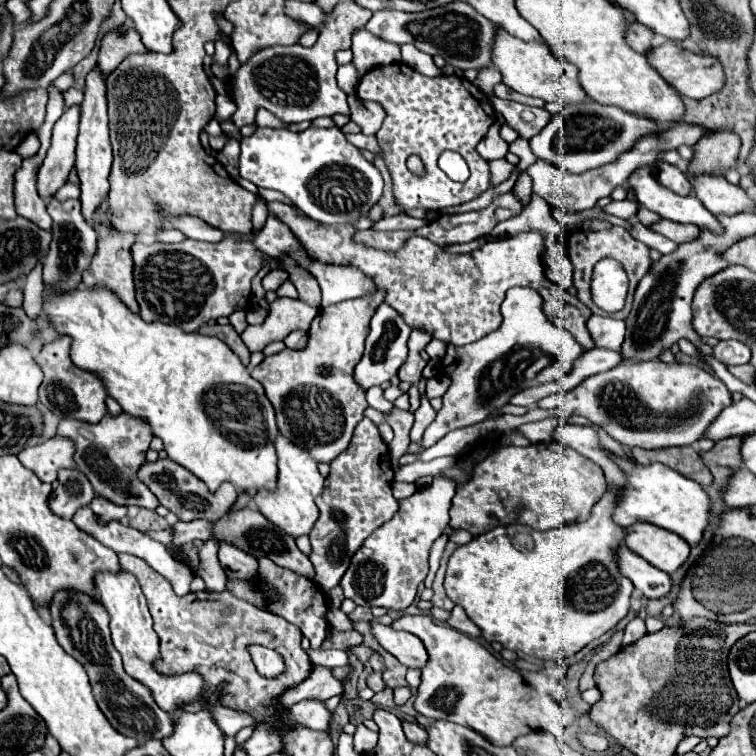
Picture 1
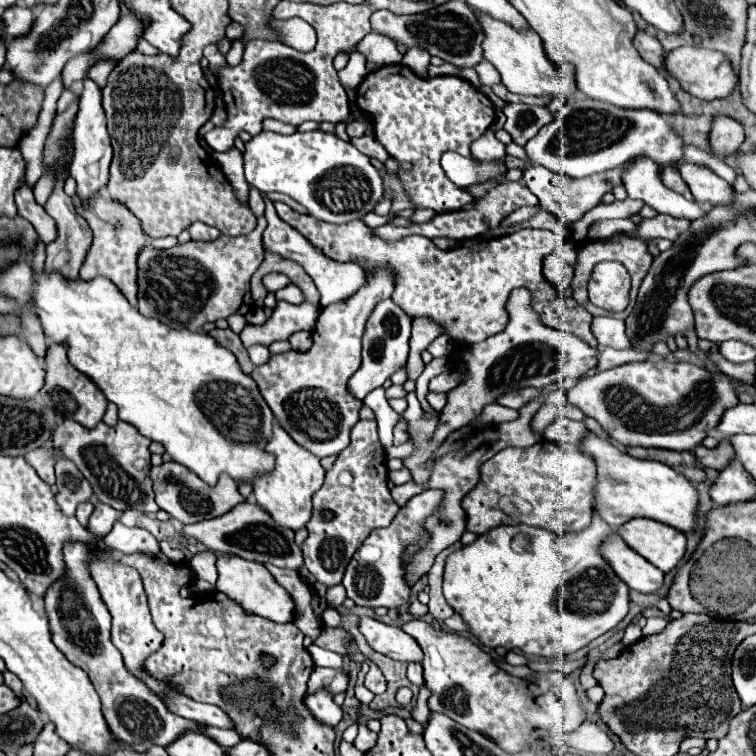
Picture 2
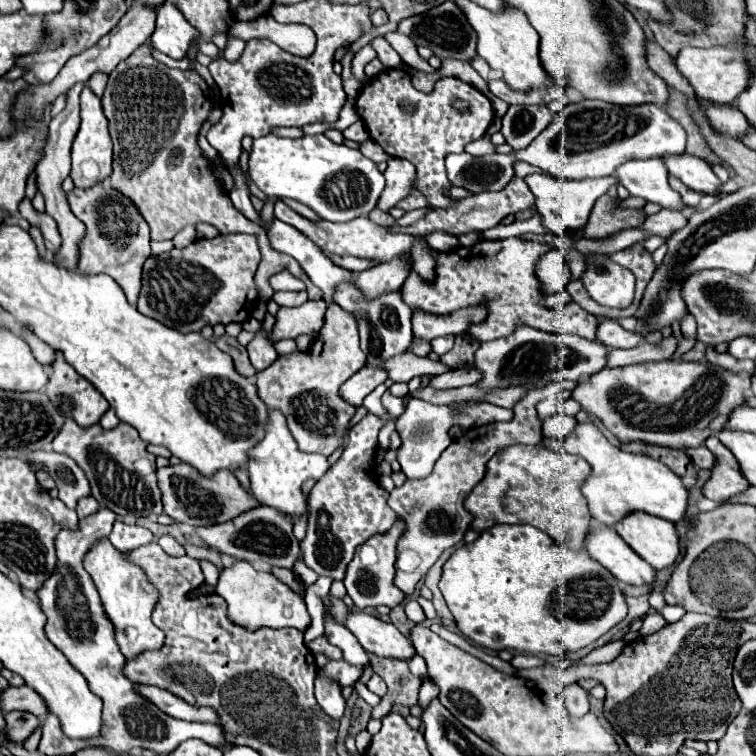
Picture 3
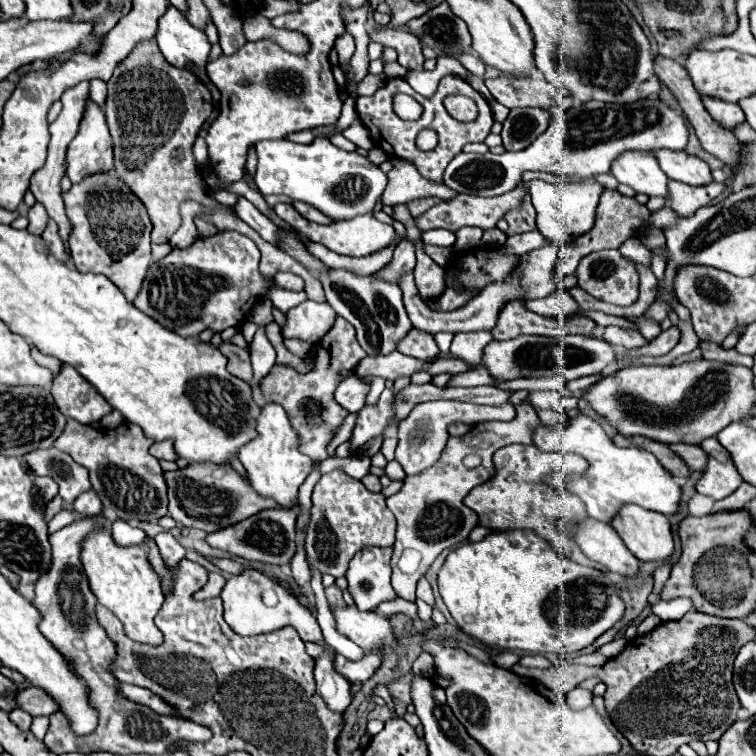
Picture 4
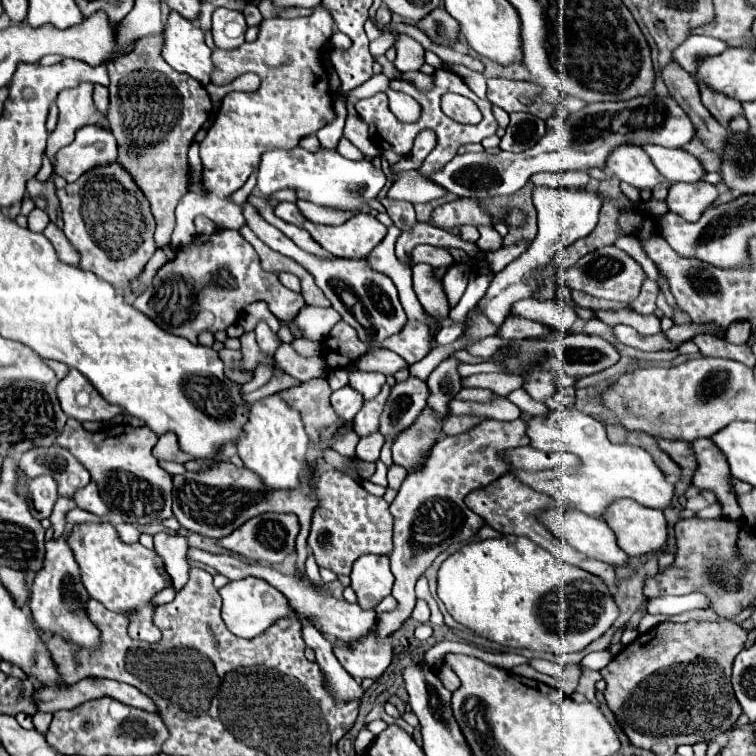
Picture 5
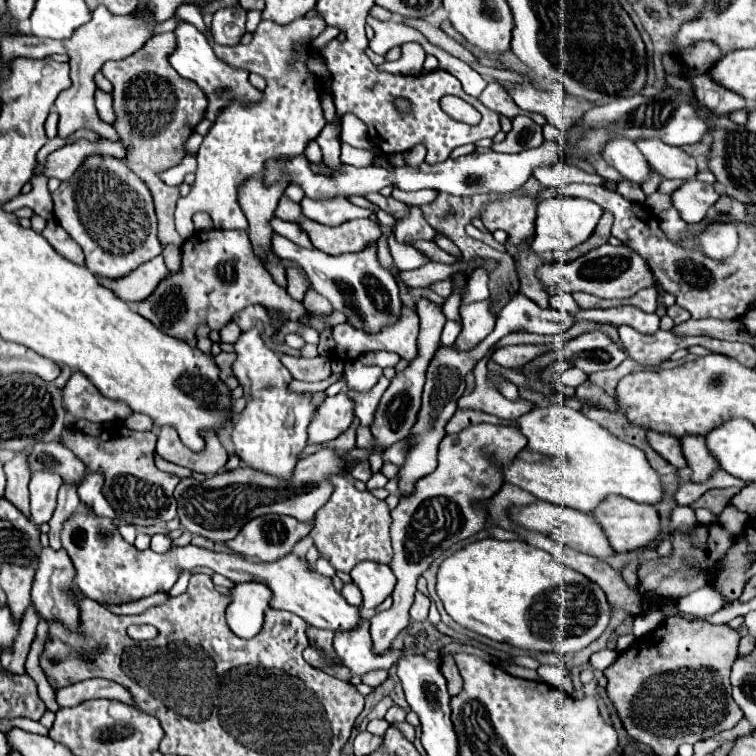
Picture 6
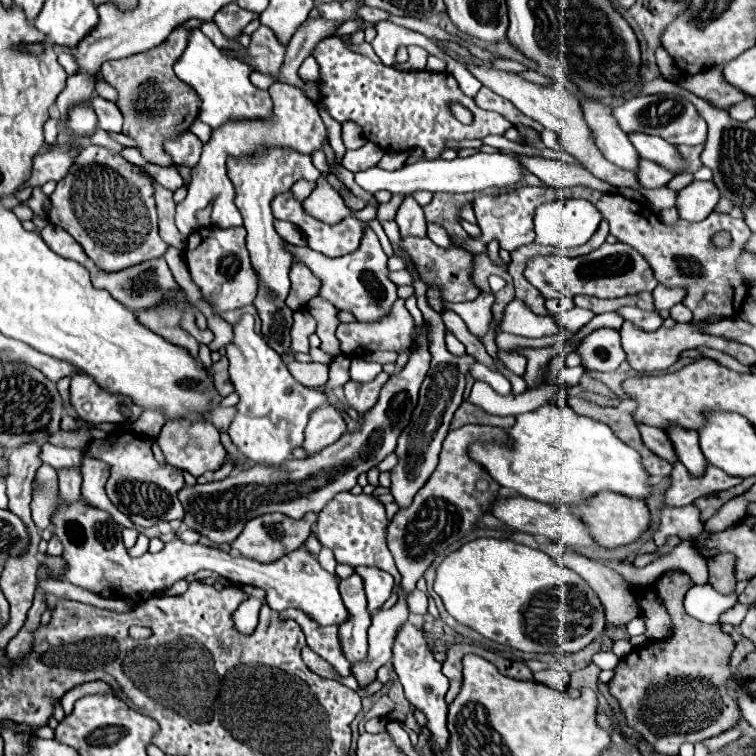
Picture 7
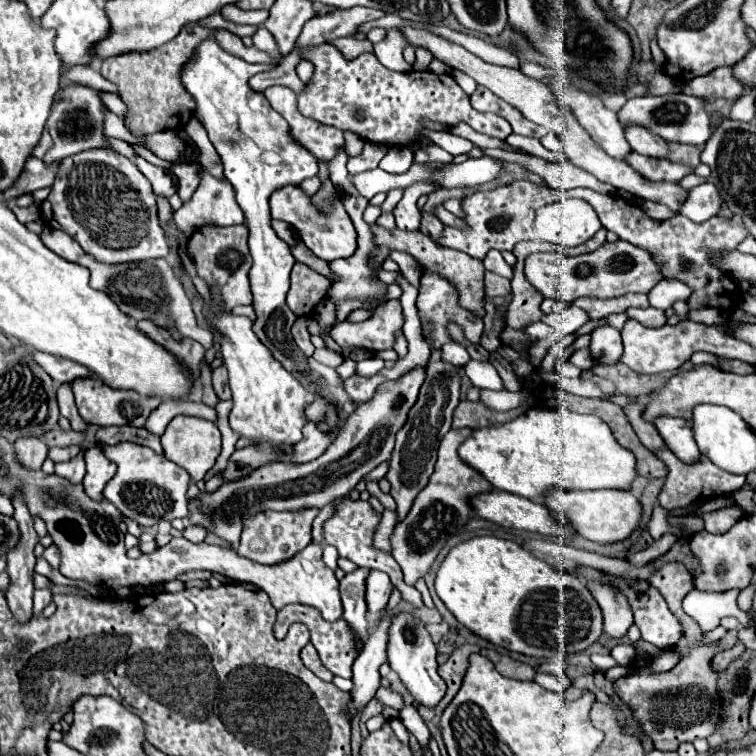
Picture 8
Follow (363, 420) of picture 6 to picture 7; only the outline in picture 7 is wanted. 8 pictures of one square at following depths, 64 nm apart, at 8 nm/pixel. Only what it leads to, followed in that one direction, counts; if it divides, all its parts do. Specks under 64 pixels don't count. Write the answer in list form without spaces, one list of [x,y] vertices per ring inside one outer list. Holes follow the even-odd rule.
[[[380,372],[368,384],[358,384],[354,380],[348,380],[344,384],[344,392],[346,392],[348,404],[354,406],[358,412],[366,412],[368,408],[372,408],[372,404],[376,404],[376,396],[378,396],[380,388],[384,386],[384,382],[388,382],[388,378],[390,378],[390,374]]]

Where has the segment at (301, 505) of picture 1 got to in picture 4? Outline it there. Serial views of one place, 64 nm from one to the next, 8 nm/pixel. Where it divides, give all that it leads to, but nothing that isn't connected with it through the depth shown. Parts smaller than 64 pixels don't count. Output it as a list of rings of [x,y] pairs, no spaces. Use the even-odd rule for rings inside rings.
[[[274,402],[264,404],[260,410],[260,416],[256,418],[256,432],[258,436],[248,444],[244,444],[238,452],[238,458],[244,464],[252,486],[256,488],[256,492],[260,492],[262,496],[274,498],[284,508],[296,506],[298,488],[310,474],[312,460],[306,454],[298,452],[298,446],[300,446],[298,432],[292,428],[286,410]],[[349,456],[346,458],[330,458],[326,462],[322,462],[322,474],[324,472],[332,472],[332,470],[341,469],[349,476],[361,480],[369,473],[371,459],[367,456]]]

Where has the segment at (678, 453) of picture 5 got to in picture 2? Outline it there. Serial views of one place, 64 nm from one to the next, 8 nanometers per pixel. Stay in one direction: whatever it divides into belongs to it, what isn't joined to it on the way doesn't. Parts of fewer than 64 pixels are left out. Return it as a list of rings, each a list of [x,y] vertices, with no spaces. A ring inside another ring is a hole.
[[[720,440],[718,448],[714,448],[714,450],[708,450],[702,444],[696,446],[694,456],[700,462],[700,466],[720,470],[720,468],[724,468],[724,464],[728,464],[728,460],[734,458],[734,452],[732,452],[732,444],[728,444],[728,440]]]

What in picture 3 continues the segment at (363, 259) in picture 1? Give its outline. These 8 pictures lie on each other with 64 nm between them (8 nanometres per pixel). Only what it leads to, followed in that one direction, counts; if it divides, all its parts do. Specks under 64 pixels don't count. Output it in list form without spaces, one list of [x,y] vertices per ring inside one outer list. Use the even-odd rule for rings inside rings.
[[[282,200],[276,202],[276,218],[290,224],[290,226],[294,226],[304,236],[310,236],[310,240],[316,242],[316,246],[320,246],[322,250],[338,254],[338,256],[356,256],[356,258],[388,262],[388,260],[392,260],[392,256],[410,254],[412,240],[414,240],[410,234],[394,232],[390,226],[374,224],[368,216],[360,216],[360,218],[344,222],[344,224],[334,224],[334,222],[324,222],[324,220],[322,222],[310,222],[304,216],[296,214],[292,208],[288,208]],[[506,238],[506,240],[482,240],[470,248],[456,248],[452,250],[452,254],[436,254],[432,250],[432,256],[436,256],[436,280],[426,284],[424,280],[420,280],[420,276],[416,276],[416,272],[412,270],[408,280],[402,286],[402,296],[404,302],[410,308],[420,308],[424,312],[432,312],[432,314],[448,314],[460,308],[468,308],[468,306],[478,306],[478,304],[486,304],[488,308],[488,318],[482,324],[474,324],[470,326],[468,334],[486,342],[486,340],[494,340],[494,338],[504,338],[510,336],[516,326],[530,326],[542,332],[552,332],[552,334],[578,334],[582,338],[596,338],[596,328],[598,328],[598,318],[584,312],[576,302],[568,304],[564,310],[546,310],[540,308],[540,300],[544,298],[538,290],[538,282],[534,276],[534,264],[538,262],[540,254],[550,250],[552,246],[544,246],[544,244],[536,244],[536,242],[524,242],[520,238]]]

